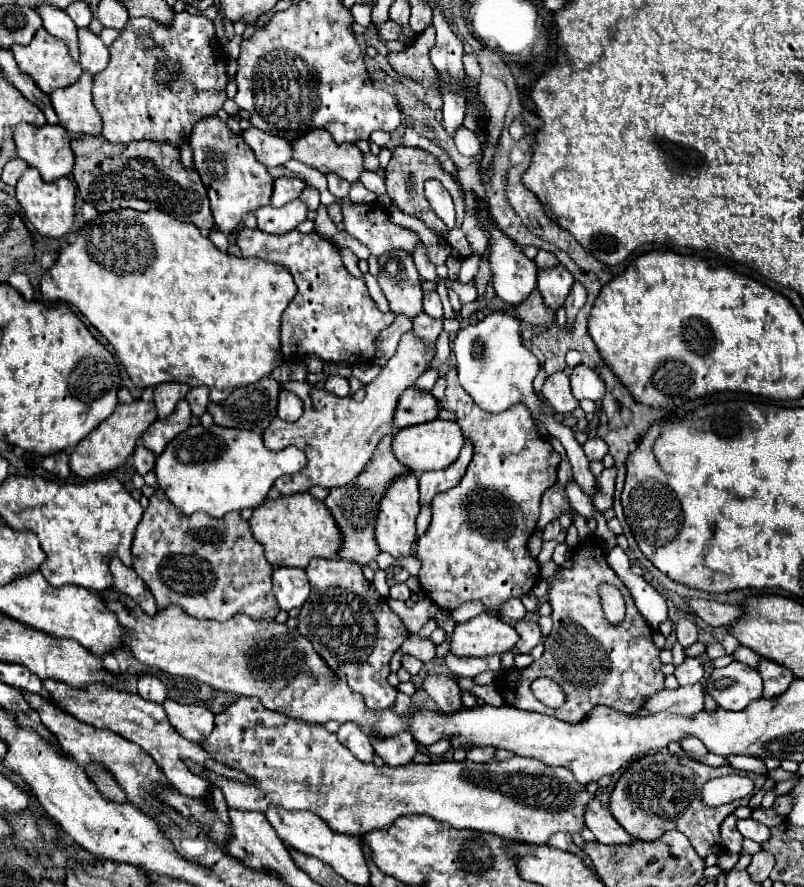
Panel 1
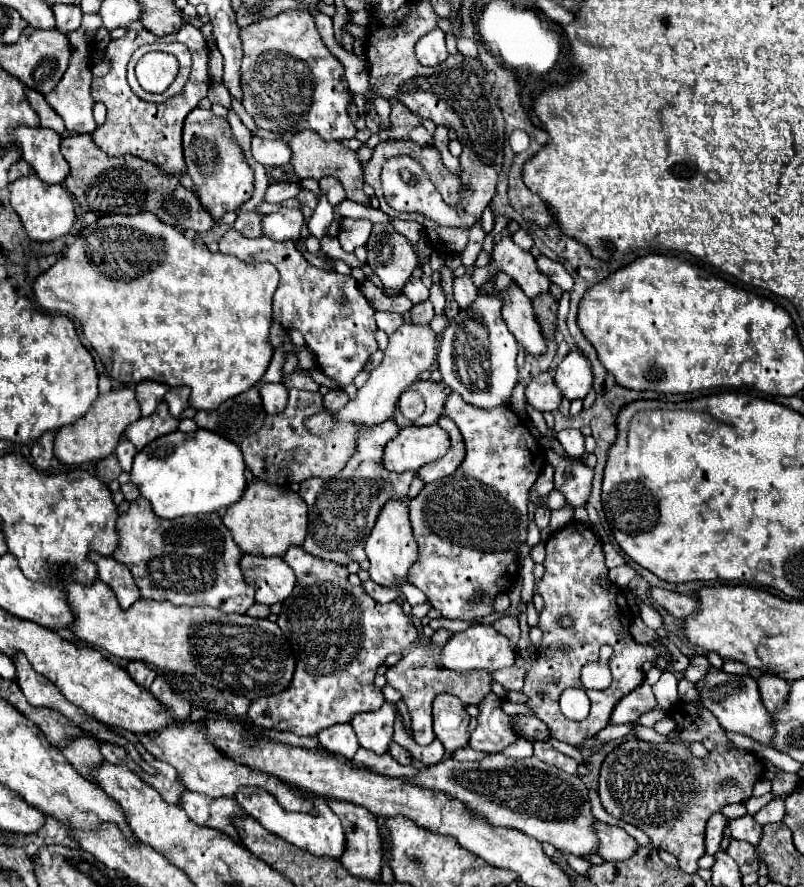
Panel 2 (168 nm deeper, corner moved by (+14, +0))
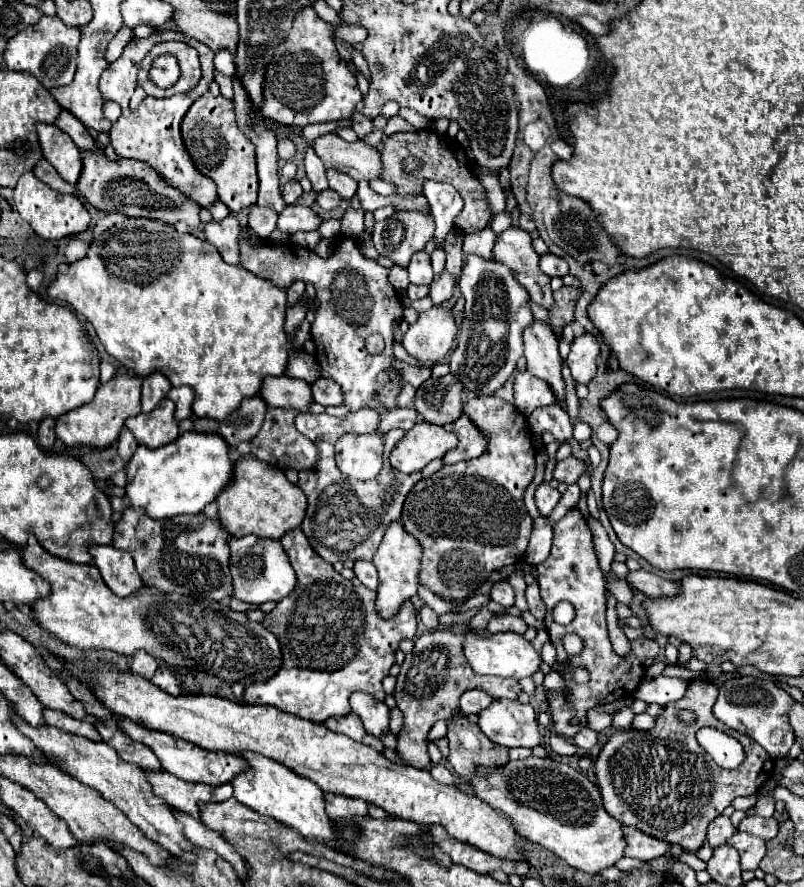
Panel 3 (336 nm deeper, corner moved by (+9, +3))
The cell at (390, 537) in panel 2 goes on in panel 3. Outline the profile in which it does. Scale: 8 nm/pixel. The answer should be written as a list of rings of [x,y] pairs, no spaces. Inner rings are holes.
[[[392,523],[380,543],[380,547],[376,549],[374,555],[374,565],[378,569],[378,597],[376,597],[376,611],[382,619],[394,619],[394,615],[398,615],[400,607],[404,601],[412,599],[416,595],[416,587],[418,587],[418,571],[420,571],[420,557],[422,557],[422,549],[418,545],[418,541],[414,537],[410,537],[402,523]]]

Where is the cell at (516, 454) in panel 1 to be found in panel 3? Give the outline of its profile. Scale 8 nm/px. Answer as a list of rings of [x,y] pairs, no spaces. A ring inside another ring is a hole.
[[[474,397],[464,403],[464,413],[482,429],[488,437],[486,451],[470,461],[444,465],[432,477],[420,479],[404,501],[402,525],[422,547],[422,563],[418,579],[434,595],[446,599],[466,599],[474,595],[486,581],[488,575],[504,565],[522,561],[528,539],[532,533],[532,517],[528,515],[522,497],[526,487],[532,483],[536,473],[536,451],[532,447],[532,433],[526,417],[508,401],[498,397]]]

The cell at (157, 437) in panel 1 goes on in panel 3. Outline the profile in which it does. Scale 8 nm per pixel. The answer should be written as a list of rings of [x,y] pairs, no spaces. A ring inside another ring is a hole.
[[[162,399],[162,403],[158,403],[158,407],[150,413],[140,413],[126,419],[126,427],[134,433],[138,443],[148,449],[164,447],[180,435],[178,421],[174,419],[174,403],[170,399]]]

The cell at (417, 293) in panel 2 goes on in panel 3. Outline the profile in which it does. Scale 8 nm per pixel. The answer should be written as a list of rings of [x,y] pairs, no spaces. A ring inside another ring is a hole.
[[[416,251],[408,263],[408,273],[410,273],[410,283],[414,285],[430,285],[434,279],[432,265],[430,265],[430,255],[426,251]]]

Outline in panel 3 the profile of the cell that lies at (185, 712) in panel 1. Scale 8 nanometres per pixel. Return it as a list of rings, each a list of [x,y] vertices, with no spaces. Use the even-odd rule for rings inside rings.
[[[158,667],[158,671],[154,673],[154,677],[150,679],[156,687],[160,687],[162,691],[166,691],[166,693],[170,693],[170,695],[180,695],[180,687],[178,687],[178,683],[176,683],[176,677],[174,677],[174,673],[170,671],[170,669],[166,669],[166,667]]]

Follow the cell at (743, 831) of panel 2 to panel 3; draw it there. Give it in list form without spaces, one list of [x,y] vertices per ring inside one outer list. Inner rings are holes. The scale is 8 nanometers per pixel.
[[[758,815],[744,817],[738,825],[738,831],[746,831],[746,833],[758,835],[764,841],[768,841],[768,839],[774,839],[778,835],[778,821],[774,817],[766,819],[766,817],[758,817]]]

